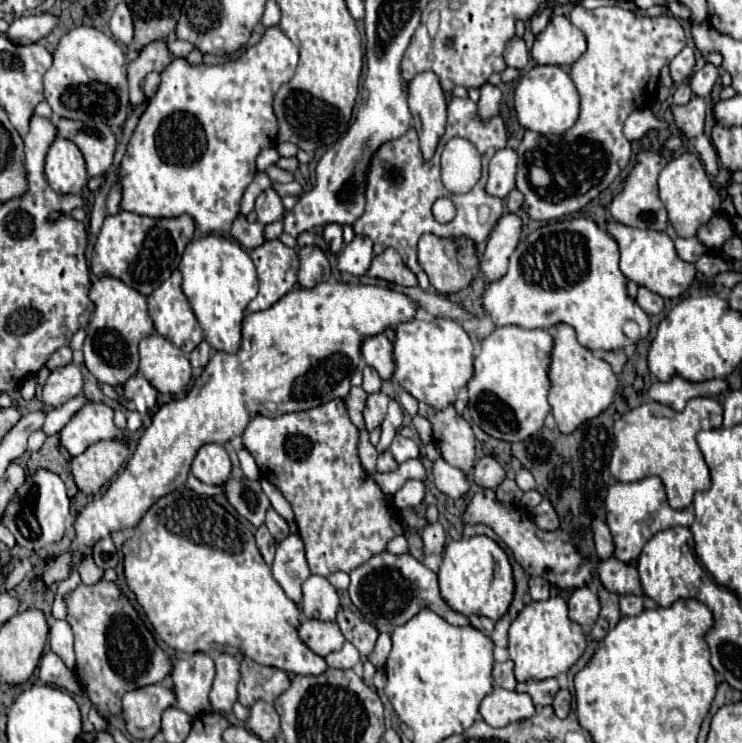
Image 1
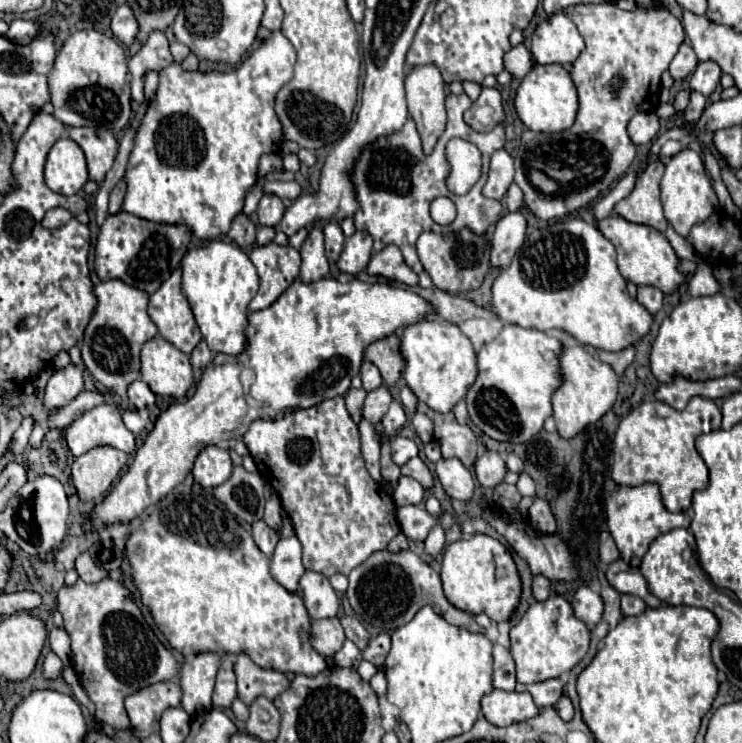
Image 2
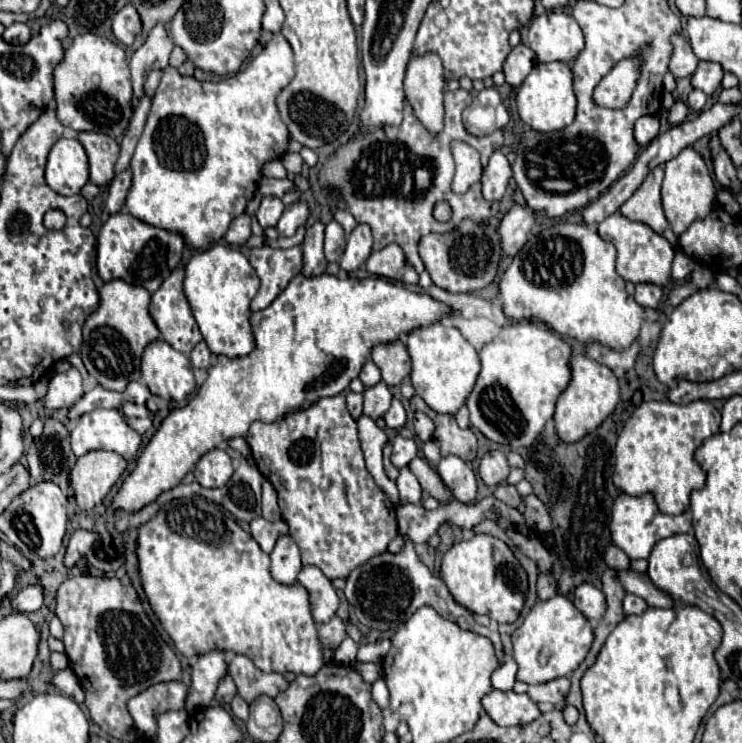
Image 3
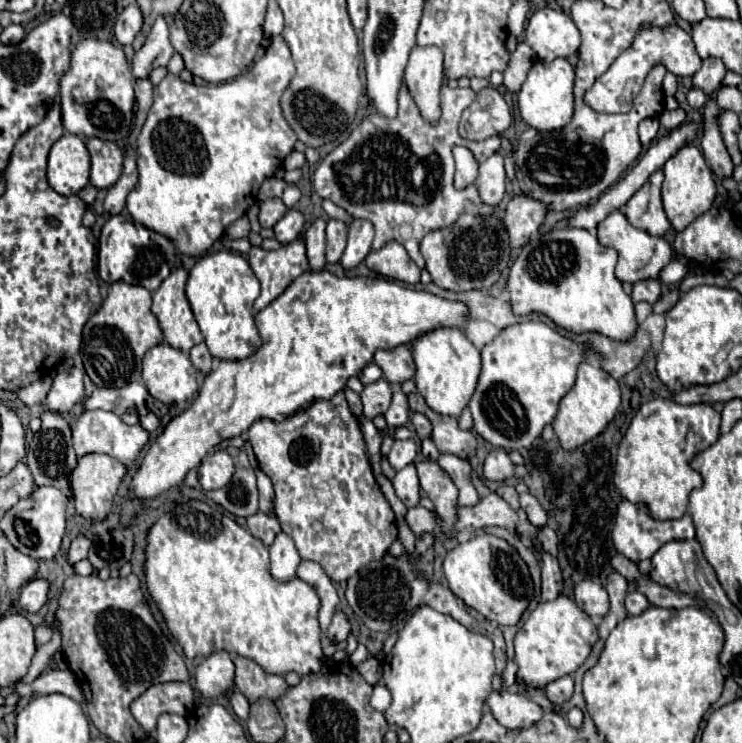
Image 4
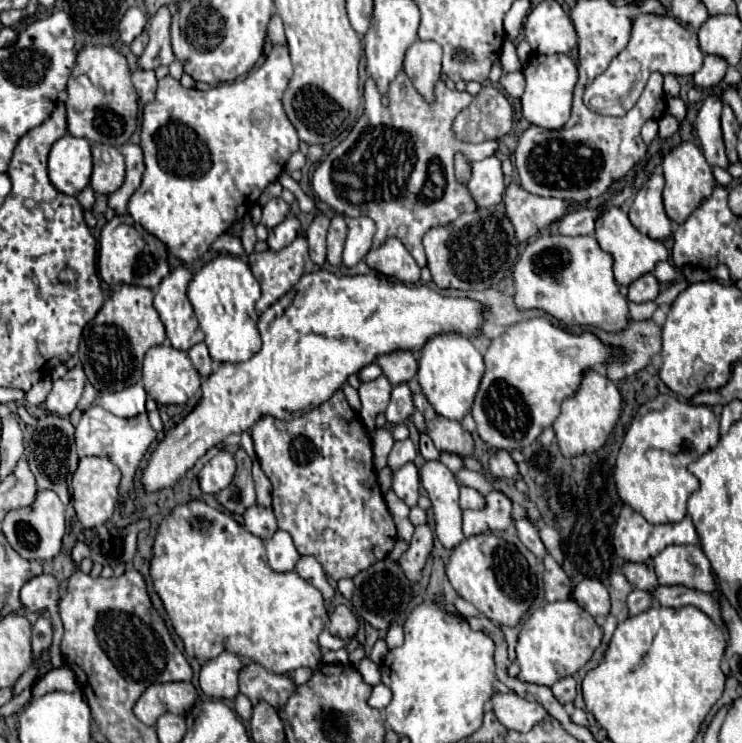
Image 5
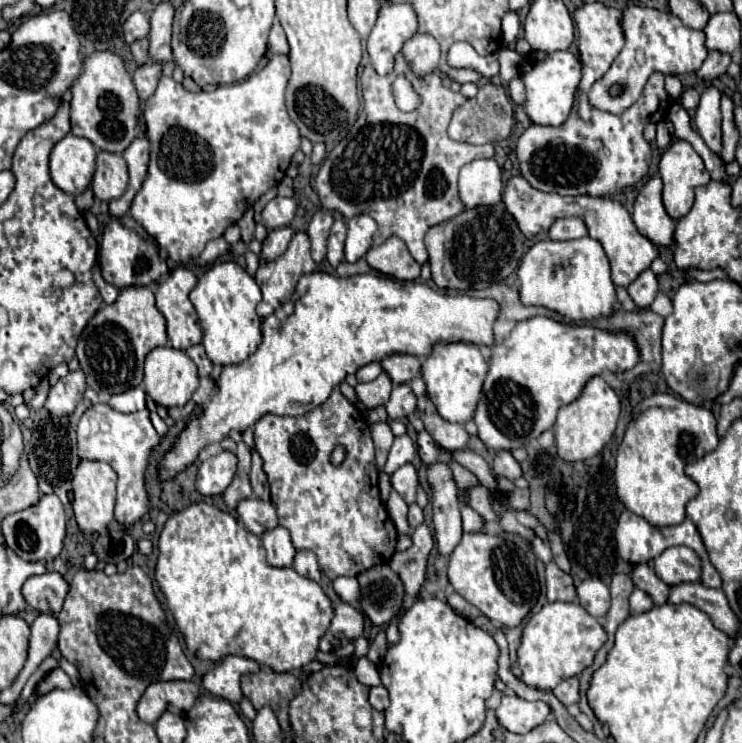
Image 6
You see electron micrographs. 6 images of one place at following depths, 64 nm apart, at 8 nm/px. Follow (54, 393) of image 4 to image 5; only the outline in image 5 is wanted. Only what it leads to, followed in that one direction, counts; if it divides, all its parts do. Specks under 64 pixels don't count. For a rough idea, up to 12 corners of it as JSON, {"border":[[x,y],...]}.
{"border":[[70,370],[58,378],[46,410],[68,416],[82,396],[86,376]]}

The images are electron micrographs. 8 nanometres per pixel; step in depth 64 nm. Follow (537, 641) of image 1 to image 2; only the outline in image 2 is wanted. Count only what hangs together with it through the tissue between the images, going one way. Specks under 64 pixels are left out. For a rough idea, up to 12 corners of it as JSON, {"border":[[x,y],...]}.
{"border":[[554,594],[510,630],[518,682],[570,672],[590,632]]}

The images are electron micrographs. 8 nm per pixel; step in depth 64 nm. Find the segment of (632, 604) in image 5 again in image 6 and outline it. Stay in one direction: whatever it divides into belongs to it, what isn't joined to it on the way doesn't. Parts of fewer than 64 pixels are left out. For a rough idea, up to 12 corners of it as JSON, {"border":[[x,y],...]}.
{"border":[[634,590],[630,594],[630,610],[646,612],[654,606],[652,598]]}

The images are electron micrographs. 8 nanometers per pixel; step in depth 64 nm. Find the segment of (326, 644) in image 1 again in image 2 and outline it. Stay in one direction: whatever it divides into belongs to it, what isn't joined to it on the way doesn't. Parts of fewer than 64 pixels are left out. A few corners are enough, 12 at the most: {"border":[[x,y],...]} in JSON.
{"border":[[338,618],[312,620],[314,650],[334,656],[346,640]]}

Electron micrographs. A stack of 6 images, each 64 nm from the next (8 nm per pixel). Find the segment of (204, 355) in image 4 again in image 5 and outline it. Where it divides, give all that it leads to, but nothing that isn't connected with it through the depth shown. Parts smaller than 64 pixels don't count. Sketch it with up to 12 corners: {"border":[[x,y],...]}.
{"border":[[206,344],[188,350],[194,368],[202,378],[212,372],[212,358]]}

